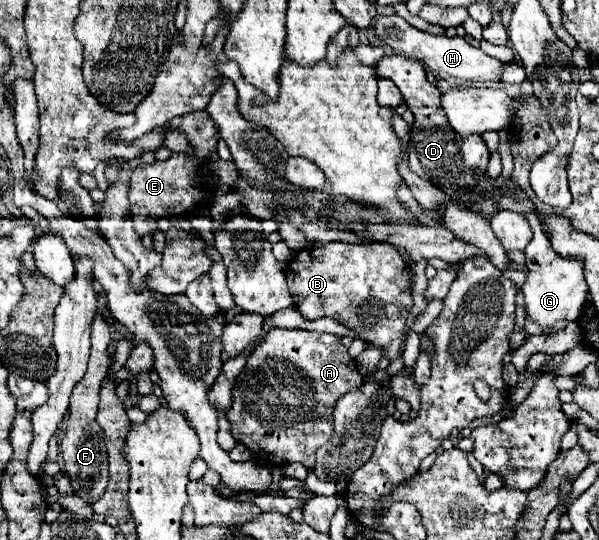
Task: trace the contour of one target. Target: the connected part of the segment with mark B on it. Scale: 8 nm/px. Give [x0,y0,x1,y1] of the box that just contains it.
[288,242,412,360]

